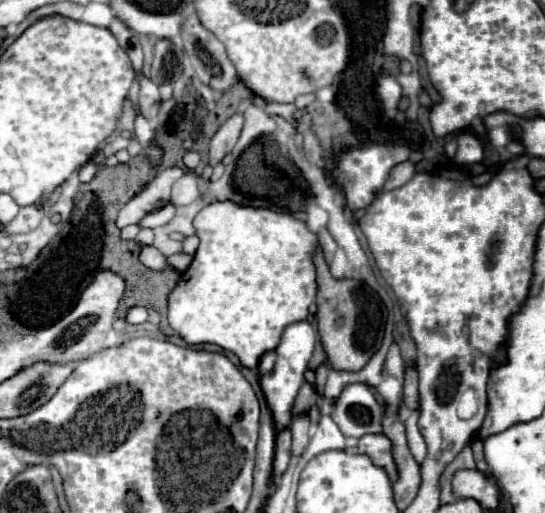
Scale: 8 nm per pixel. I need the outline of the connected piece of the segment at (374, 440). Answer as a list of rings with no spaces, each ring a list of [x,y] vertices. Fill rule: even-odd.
[[[365,434],[359,438],[357,452],[371,458],[371,462],[379,468],[383,468],[391,482],[397,480],[397,466],[391,456],[391,442],[383,434]]]

